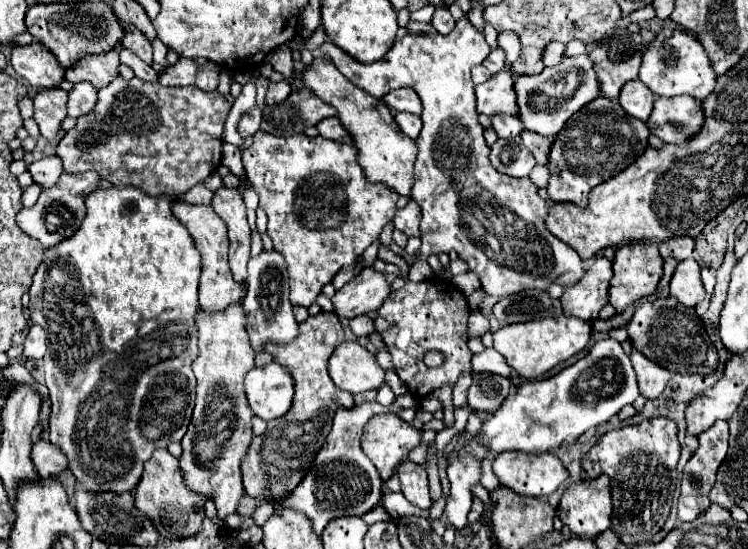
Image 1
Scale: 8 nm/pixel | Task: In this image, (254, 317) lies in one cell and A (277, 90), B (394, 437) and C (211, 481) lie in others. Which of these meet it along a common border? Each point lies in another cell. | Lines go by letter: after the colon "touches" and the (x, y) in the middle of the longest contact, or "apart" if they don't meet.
A: apart
B: apart
C: touches (245, 328)

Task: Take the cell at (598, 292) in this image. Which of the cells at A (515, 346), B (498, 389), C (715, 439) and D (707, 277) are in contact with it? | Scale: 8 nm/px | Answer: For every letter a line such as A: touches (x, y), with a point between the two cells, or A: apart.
A: touches (576, 317)
B: apart
C: apart
D: apart

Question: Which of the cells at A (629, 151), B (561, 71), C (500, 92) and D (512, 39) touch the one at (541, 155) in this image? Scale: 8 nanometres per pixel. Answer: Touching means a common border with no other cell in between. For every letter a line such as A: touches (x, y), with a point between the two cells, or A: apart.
A: touches (549, 151)
B: touches (538, 134)
C: apart
D: apart

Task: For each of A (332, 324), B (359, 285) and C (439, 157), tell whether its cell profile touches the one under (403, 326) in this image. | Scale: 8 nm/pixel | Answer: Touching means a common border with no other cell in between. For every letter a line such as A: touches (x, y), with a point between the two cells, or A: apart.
A: apart
B: touches (384, 302)
C: touches (419, 282)

